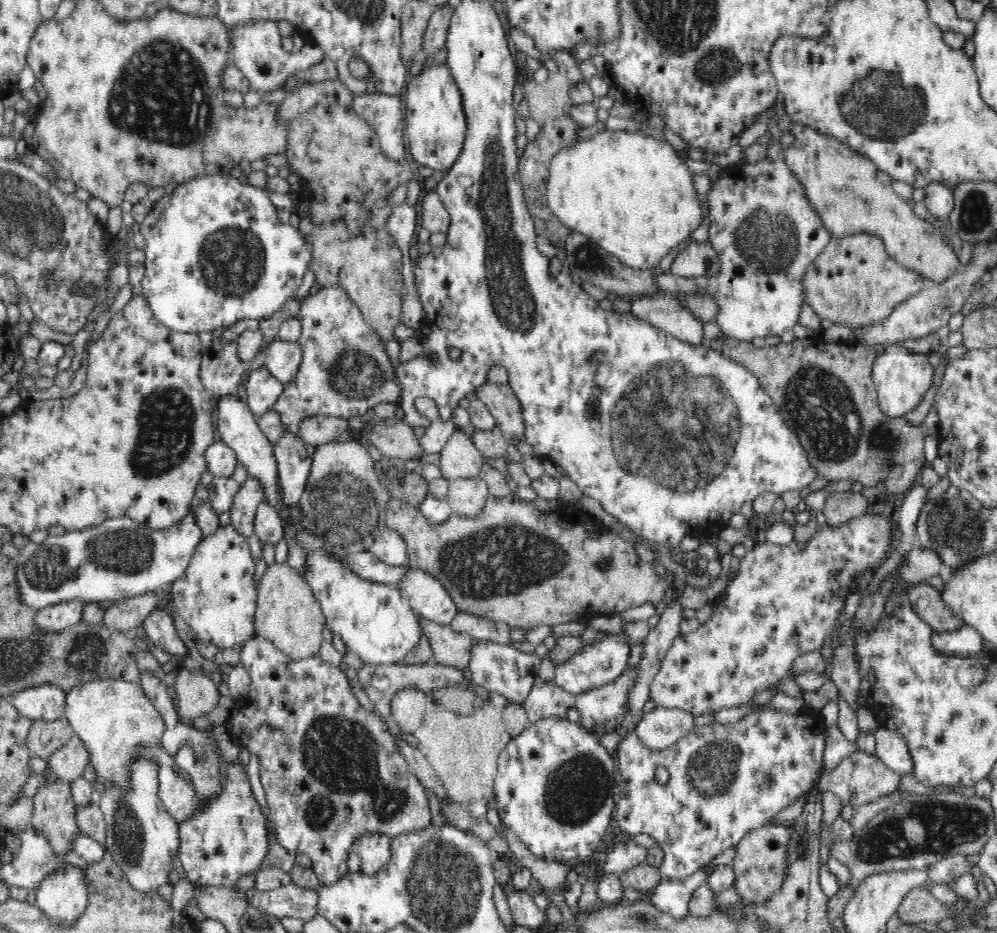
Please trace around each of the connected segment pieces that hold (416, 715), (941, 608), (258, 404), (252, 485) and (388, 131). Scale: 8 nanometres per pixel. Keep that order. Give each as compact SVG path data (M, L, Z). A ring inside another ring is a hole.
M416 687L398 689L391 699L389 716L406 734L413 734L423 722L426 696Z
M916 584L908 591L907 599L914 611L933 632L956 630L964 625L959 617L952 617L950 609L942 601L942 592L931 585Z
M266 365L252 371L246 381L247 405L255 417L263 415L274 407L276 399L284 390L284 386Z
M252 476L240 485L236 496L234 496L232 507L229 510L231 524L246 540L255 534L255 515L258 506L263 501L266 501L264 487Z
M382 93L358 95L352 101L352 110L374 132L379 133L382 152L388 159L395 161L404 159L404 154L406 154L403 141L405 122L400 96Z

